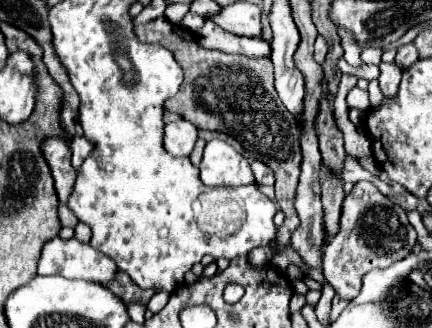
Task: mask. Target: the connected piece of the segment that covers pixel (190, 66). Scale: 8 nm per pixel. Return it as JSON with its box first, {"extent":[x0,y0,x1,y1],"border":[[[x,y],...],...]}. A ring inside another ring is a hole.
{"extent":[134,16,302,267],"border":[[[164,16],[148,24],[136,26],[134,32],[136,38],[144,44],[160,44],[170,50],[184,70],[184,82],[178,94],[164,104],[168,112],[176,112],[200,130],[216,130],[236,138],[252,158],[262,160],[274,170],[276,202],[286,214],[286,220],[278,230],[276,248],[257,247],[247,256],[249,263],[255,267],[268,264],[275,254],[290,246],[292,230],[298,228],[294,196],[302,162],[300,128],[294,116],[284,108],[284,104],[280,104],[280,98],[274,88],[274,68],[270,58],[248,58],[242,54],[222,54],[218,50],[200,48],[188,30],[168,22]],[[252,74],[258,74],[258,84],[252,84]]]}

